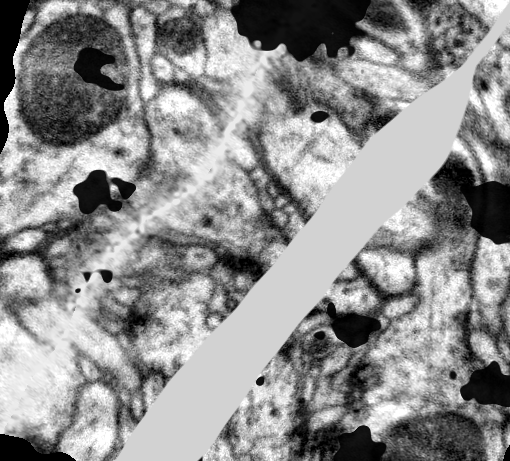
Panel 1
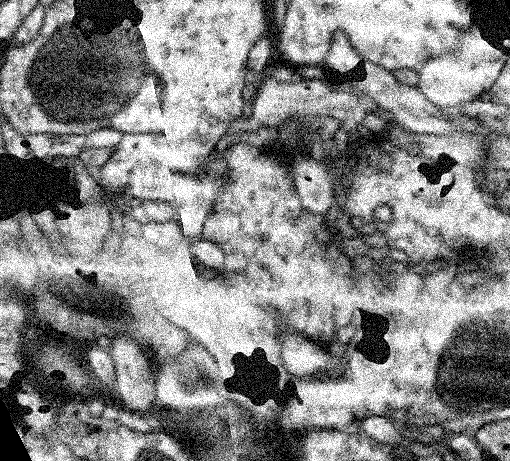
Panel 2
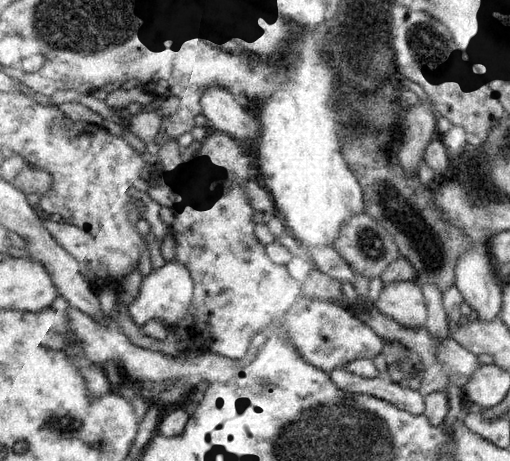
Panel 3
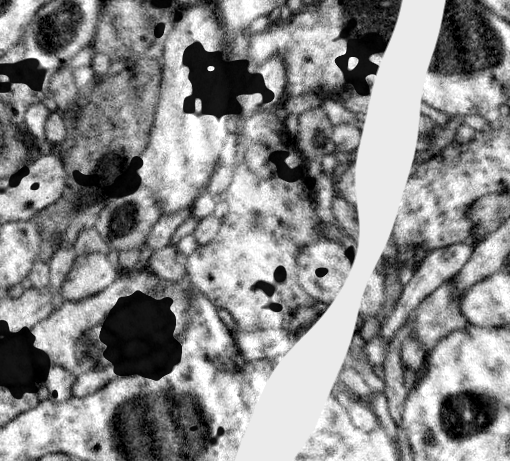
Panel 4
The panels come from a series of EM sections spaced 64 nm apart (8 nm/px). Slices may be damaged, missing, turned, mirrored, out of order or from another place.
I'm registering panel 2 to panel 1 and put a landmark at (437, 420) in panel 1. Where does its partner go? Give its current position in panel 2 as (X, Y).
(442, 373)

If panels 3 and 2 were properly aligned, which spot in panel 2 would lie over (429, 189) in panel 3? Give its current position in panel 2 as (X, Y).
(101, 342)

